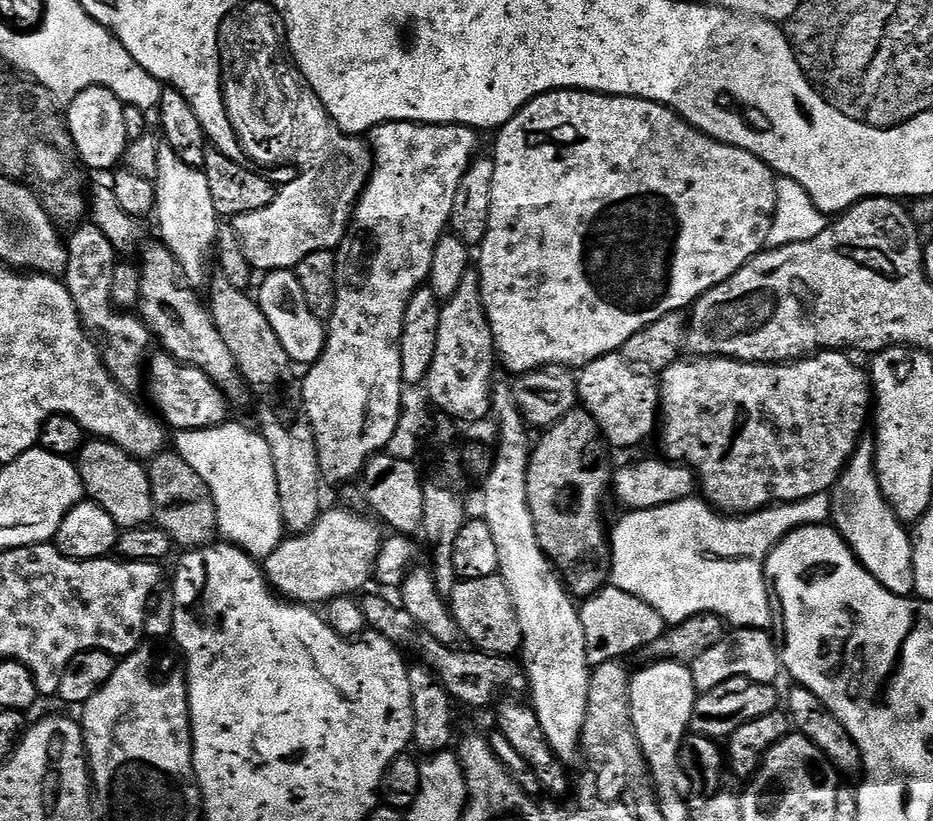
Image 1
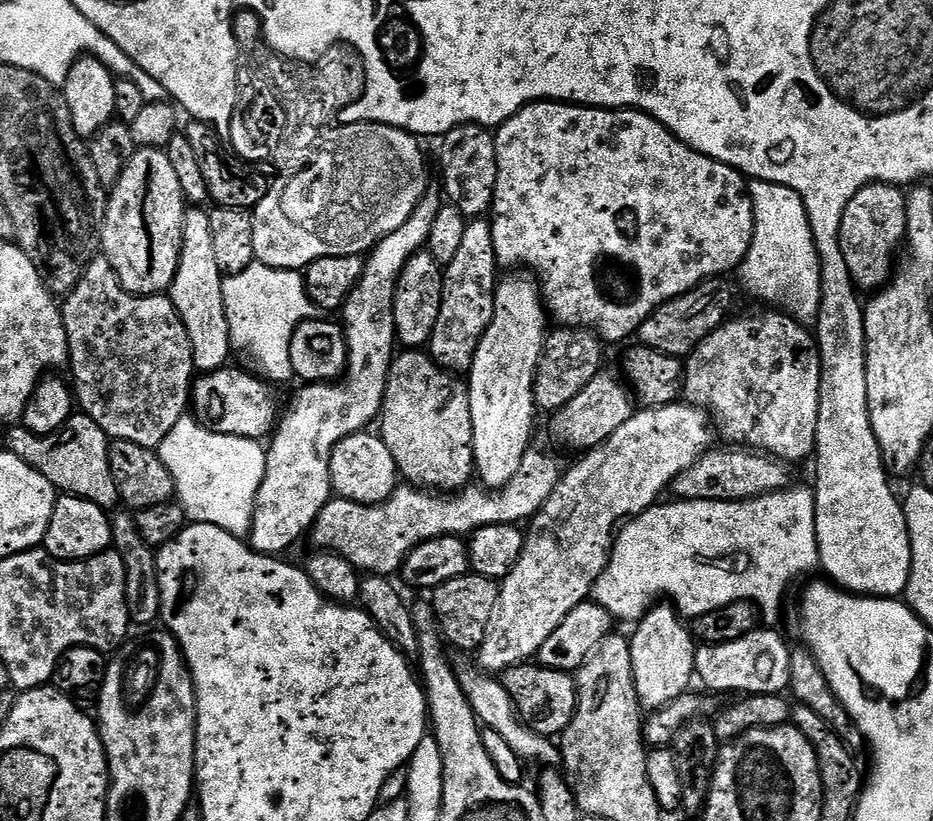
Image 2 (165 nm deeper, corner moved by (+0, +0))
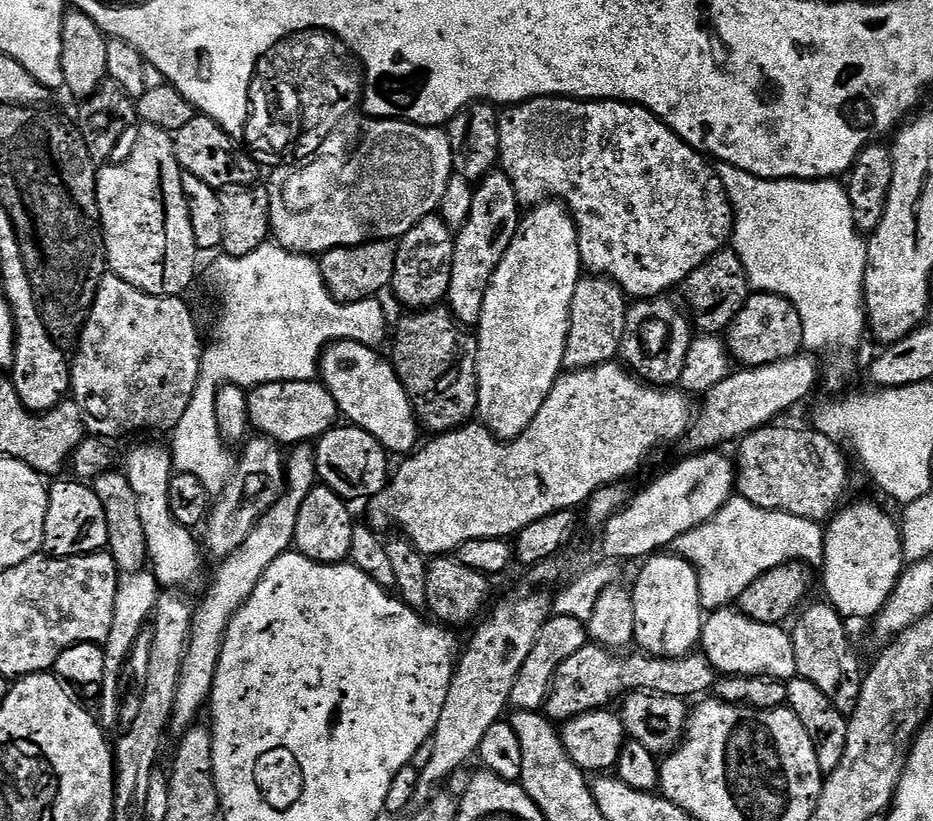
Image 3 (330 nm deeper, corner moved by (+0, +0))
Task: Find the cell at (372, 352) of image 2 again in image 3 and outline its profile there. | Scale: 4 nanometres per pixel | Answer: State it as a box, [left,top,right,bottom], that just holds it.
[172,443,318,726]

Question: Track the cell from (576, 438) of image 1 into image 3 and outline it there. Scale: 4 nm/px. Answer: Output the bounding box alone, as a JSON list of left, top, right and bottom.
[618,295,694,386]

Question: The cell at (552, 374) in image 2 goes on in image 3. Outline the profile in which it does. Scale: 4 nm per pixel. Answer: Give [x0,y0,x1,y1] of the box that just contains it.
[568,274,628,369]

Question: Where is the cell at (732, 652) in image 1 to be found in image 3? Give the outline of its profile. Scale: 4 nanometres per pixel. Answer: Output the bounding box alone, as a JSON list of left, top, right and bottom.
[699,606,796,681]

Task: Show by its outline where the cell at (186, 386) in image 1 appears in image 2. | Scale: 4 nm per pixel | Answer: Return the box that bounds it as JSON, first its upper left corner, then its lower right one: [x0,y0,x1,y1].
[191,366,278,441]

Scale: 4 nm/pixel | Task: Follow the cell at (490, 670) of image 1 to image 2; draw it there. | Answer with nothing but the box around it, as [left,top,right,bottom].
[502,662,580,737]

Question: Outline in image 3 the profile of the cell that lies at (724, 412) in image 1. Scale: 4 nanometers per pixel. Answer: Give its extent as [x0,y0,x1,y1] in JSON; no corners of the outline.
[726,292,804,368]

